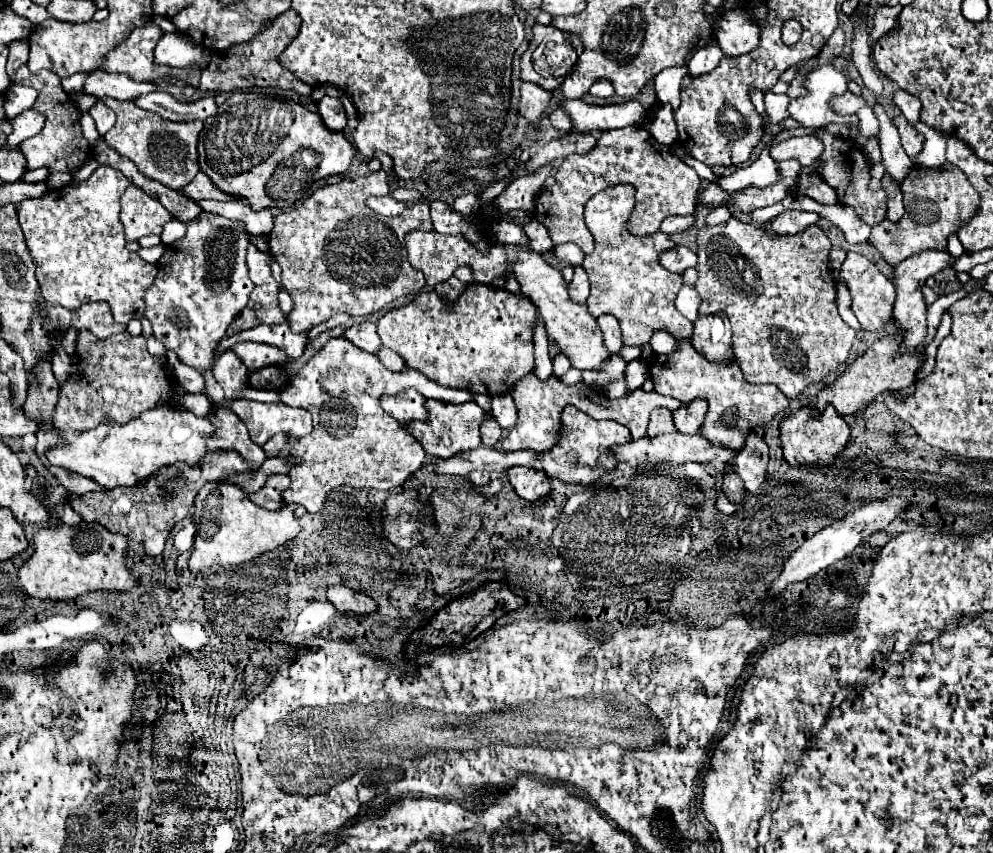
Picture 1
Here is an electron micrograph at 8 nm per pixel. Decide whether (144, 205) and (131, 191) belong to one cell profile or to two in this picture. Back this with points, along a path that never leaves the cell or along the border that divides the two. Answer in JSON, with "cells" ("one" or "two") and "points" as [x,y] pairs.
{"cells":"one","points":[[140,200]]}

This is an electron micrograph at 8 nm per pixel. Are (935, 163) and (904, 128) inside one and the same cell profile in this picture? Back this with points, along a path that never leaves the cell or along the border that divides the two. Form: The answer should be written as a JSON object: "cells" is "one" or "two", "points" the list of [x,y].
{"cells":"two","points":[[912,158],[917,157],[917,155],[923,150],[924,145],[924,135],[923,133],[920,133],[915,128],[915,126]]}

